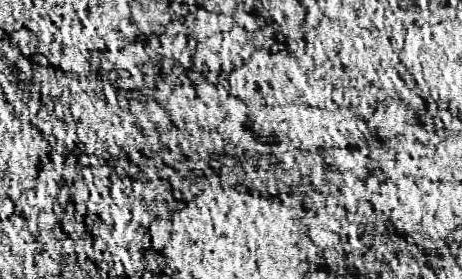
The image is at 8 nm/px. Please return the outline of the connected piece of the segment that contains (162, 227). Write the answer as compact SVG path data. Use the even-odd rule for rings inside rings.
M158 218L152 222L150 226L150 234L152 234L152 244L156 250L164 250L164 242L168 238L168 230L170 230L170 220L166 218Z

